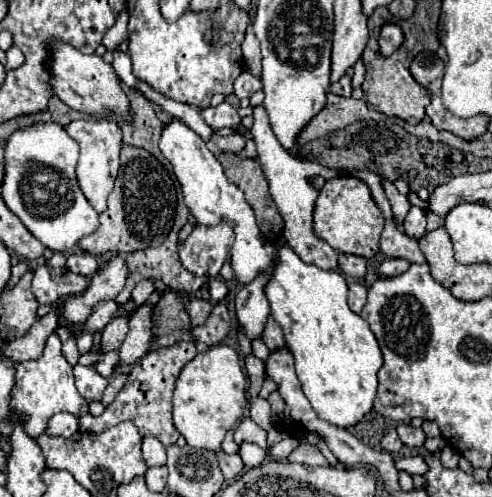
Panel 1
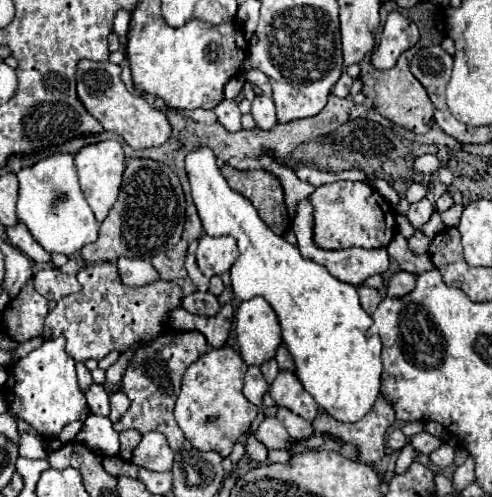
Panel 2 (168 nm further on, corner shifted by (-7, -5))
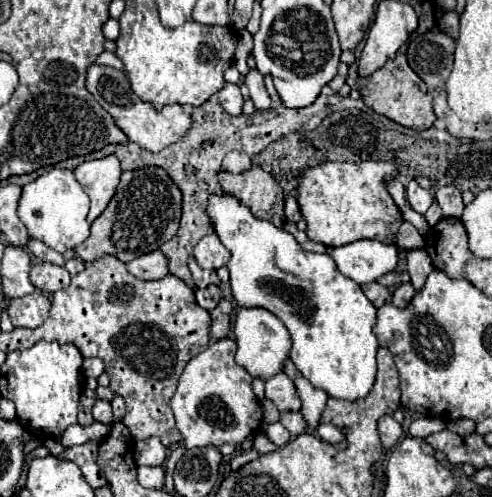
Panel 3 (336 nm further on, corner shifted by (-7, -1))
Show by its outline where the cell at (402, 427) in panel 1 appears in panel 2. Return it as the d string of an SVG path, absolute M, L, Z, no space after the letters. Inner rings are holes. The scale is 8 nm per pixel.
M420 432L420 434L416 434L416 436L410 438L410 444L414 446L416 452L422 452L422 454L428 456L432 450L436 450L442 444L442 440L436 438L436 436L432 436L432 434L428 434L428 432Z

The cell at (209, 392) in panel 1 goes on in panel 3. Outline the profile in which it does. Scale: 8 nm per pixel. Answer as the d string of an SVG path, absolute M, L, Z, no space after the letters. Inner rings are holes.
M222 338L186 364L178 380L176 394L170 400L170 408L174 412L176 426L186 448L218 444L238 446L250 434L256 434L260 430L262 406L252 390L252 376L236 364L234 354L236 342Z

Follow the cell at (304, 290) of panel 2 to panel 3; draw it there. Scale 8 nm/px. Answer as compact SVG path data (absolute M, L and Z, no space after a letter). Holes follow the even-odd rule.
M210 196L208 214L212 218L220 242L232 254L228 270L230 286L234 286L236 304L240 308L264 308L282 320L282 324L292 336L290 358L316 388L326 390L332 398L364 398L376 380L378 340L372 332L372 326L376 322L376 308L364 296L360 286L352 278L344 276L328 254L306 252L290 232L286 232L284 228L276 228L268 220L254 218L252 212L242 206L234 196Z

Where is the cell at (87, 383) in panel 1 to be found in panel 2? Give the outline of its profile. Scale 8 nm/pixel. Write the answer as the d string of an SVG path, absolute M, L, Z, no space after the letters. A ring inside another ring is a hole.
M92 384L86 392L86 400L88 400L88 406L90 406L92 414L108 416L108 412L110 412L110 402L108 402L110 394L104 388L104 384Z

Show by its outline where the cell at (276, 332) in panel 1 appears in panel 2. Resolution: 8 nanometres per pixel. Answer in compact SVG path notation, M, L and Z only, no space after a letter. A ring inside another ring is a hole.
M280 344L278 352L276 352L276 362L278 362L278 366L280 366L282 370L294 370L294 360L292 360L292 356L290 356L290 352L286 350L284 344Z

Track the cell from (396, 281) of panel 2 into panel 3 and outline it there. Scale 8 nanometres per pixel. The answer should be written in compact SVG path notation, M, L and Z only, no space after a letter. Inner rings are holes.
M402 284L402 286L398 286L398 288L394 290L394 294L392 294L392 304L396 304L398 308L406 308L406 306L410 304L410 300L412 300L414 294L416 294L416 290L412 288L412 284Z

